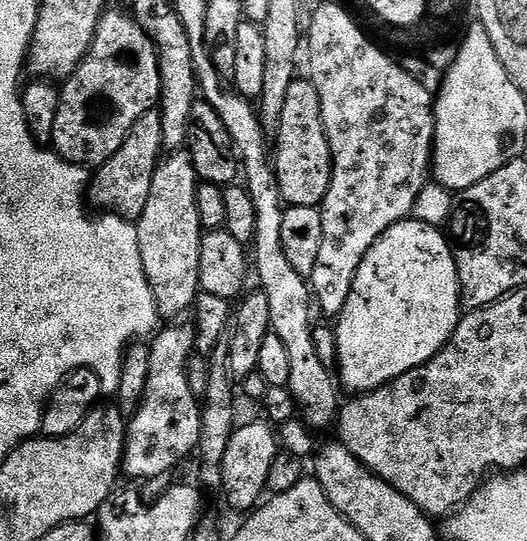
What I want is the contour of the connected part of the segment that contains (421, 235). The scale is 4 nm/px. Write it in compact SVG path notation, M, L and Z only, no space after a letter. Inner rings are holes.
M406 219L390 227L359 263L359 271L353 276L347 303L335 318L337 369L341 372L342 383L350 389L350 394L364 395L387 387L404 373L427 364L439 350L444 349L453 340L453 332L463 316L460 291L453 250L446 234L438 226Z

